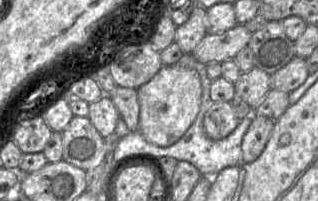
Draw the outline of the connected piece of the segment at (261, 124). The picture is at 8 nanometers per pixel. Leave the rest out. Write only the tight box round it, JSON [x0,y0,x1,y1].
[242,115,275,163]

